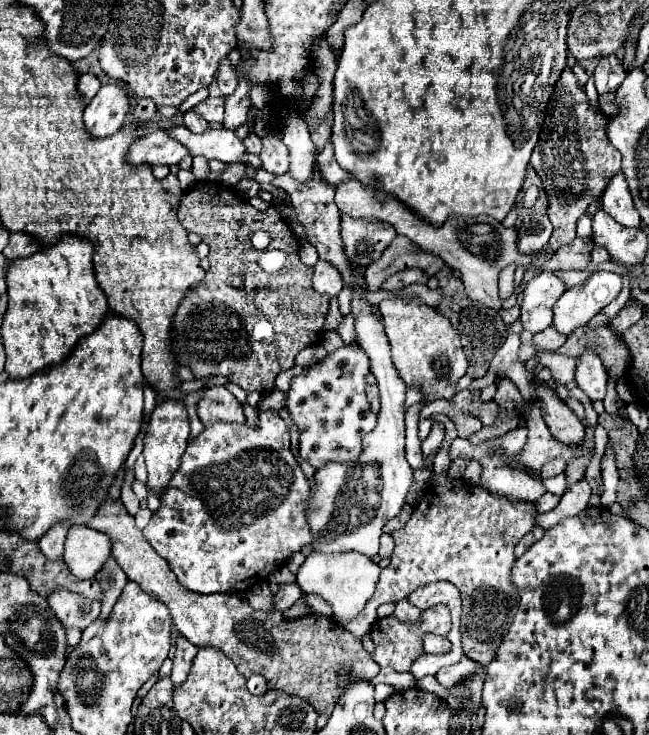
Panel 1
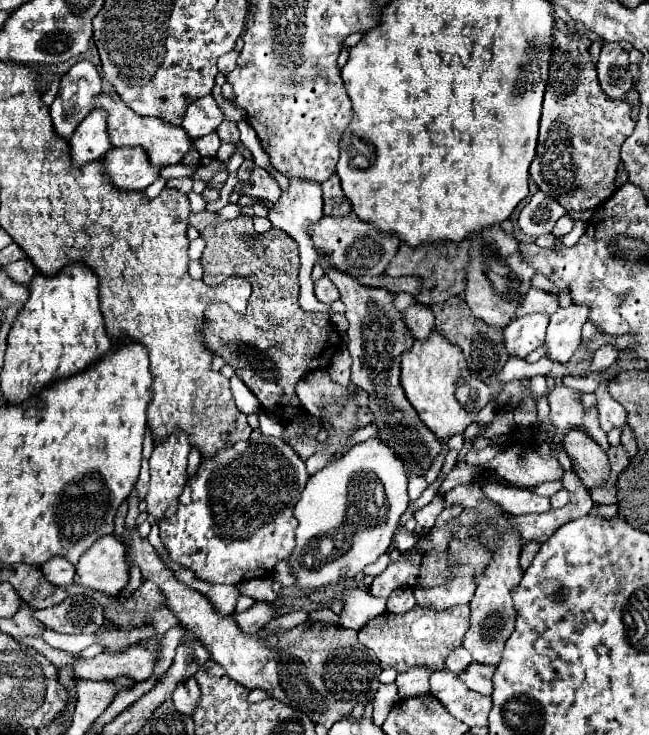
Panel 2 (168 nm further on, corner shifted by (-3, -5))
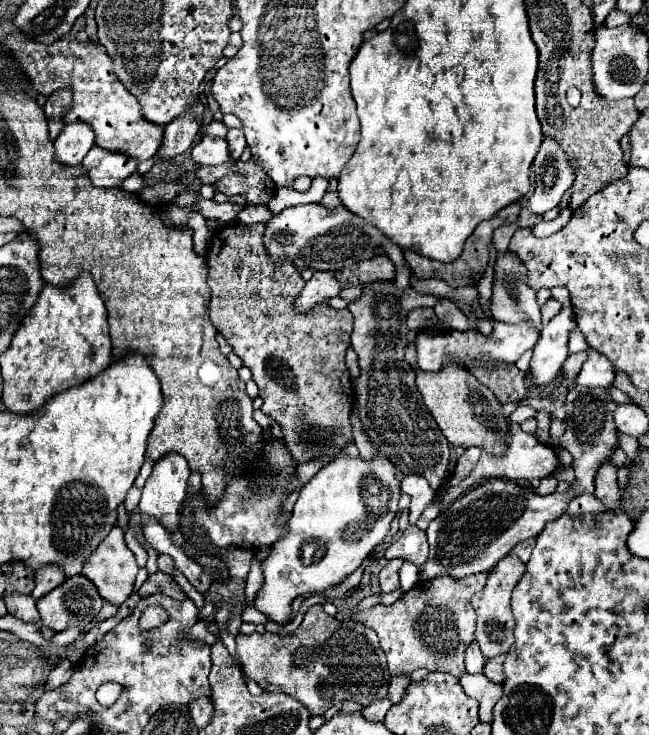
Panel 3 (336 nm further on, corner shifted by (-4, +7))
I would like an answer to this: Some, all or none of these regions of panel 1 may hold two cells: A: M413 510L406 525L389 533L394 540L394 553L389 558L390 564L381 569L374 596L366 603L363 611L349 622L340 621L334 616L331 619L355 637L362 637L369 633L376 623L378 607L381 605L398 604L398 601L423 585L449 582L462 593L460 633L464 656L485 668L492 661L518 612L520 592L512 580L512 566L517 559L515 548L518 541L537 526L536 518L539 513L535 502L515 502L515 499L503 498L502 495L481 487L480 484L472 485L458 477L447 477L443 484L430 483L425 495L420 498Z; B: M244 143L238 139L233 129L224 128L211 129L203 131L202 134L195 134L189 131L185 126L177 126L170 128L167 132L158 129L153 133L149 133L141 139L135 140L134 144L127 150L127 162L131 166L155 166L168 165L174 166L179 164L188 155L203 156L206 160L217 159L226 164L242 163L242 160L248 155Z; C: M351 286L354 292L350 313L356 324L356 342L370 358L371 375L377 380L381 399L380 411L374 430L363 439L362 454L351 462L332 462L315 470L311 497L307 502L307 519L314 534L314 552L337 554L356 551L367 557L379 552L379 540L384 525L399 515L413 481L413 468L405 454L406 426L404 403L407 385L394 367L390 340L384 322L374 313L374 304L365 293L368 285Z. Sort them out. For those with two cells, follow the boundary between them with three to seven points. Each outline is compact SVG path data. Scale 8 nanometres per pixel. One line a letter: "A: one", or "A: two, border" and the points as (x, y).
A: one
B: two, border (168, 132), (179, 142), (190, 154)
C: one

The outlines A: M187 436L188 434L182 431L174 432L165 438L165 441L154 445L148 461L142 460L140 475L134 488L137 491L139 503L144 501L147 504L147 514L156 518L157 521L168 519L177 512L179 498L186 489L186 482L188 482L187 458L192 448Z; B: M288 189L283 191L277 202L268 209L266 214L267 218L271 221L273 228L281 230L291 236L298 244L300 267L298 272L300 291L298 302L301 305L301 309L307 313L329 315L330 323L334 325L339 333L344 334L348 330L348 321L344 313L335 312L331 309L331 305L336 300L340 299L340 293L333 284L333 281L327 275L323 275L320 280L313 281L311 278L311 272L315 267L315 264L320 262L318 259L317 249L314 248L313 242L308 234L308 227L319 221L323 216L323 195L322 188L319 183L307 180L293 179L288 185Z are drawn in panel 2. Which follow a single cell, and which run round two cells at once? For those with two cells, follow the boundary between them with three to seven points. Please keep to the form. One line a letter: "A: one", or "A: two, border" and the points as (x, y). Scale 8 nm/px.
A: two, border (148, 461), (149, 483), (143, 498), (144, 500)
B: two, border (314, 281), (314, 295), (329, 305)

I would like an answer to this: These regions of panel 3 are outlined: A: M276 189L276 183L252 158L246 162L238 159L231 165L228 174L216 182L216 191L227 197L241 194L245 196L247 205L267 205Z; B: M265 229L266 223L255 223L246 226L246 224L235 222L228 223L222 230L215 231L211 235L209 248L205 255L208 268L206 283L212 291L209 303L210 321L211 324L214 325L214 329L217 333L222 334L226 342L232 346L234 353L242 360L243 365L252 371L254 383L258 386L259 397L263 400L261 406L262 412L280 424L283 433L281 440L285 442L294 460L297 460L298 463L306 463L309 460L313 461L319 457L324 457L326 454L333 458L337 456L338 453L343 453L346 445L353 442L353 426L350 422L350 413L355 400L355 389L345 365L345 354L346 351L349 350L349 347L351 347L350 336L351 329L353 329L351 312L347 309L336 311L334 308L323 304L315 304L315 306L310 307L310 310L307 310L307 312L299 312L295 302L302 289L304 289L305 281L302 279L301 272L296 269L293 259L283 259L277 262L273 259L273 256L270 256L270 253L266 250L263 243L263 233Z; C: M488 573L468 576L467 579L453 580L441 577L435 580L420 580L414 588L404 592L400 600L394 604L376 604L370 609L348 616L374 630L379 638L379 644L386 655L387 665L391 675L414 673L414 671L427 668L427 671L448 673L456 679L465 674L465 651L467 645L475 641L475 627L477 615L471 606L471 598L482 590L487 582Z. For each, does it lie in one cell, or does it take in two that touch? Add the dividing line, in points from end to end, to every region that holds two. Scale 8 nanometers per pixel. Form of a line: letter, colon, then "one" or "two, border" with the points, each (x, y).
A: one
B: one
C: one

